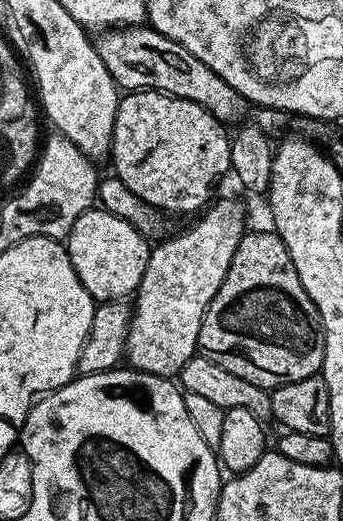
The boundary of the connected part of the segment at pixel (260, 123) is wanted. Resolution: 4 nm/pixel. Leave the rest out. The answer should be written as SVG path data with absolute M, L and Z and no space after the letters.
M143 24L113 27L103 30L97 37L100 38L95 38L94 44L98 55L102 59L102 63L106 63L106 71L110 71L110 75L116 80L117 86L121 90L155 89L157 93L169 93L172 97L190 99L194 103L198 103L198 107L206 107L206 111L210 111L210 115L214 115L214 119L218 119L226 127L236 127L250 119L251 124L258 126L270 139L279 138L284 135L279 135L279 133L284 133L288 129L289 113L274 107L253 105L238 91L234 91L234 87L230 87L230 83L226 83L226 79L222 79L214 71L210 71L210 67L206 67L206 63L202 63L202 59L198 59L198 55L190 55L190 51L186 51L186 47L174 43L174 39L166 39L166 35L162 35L157 29L145 27Z

